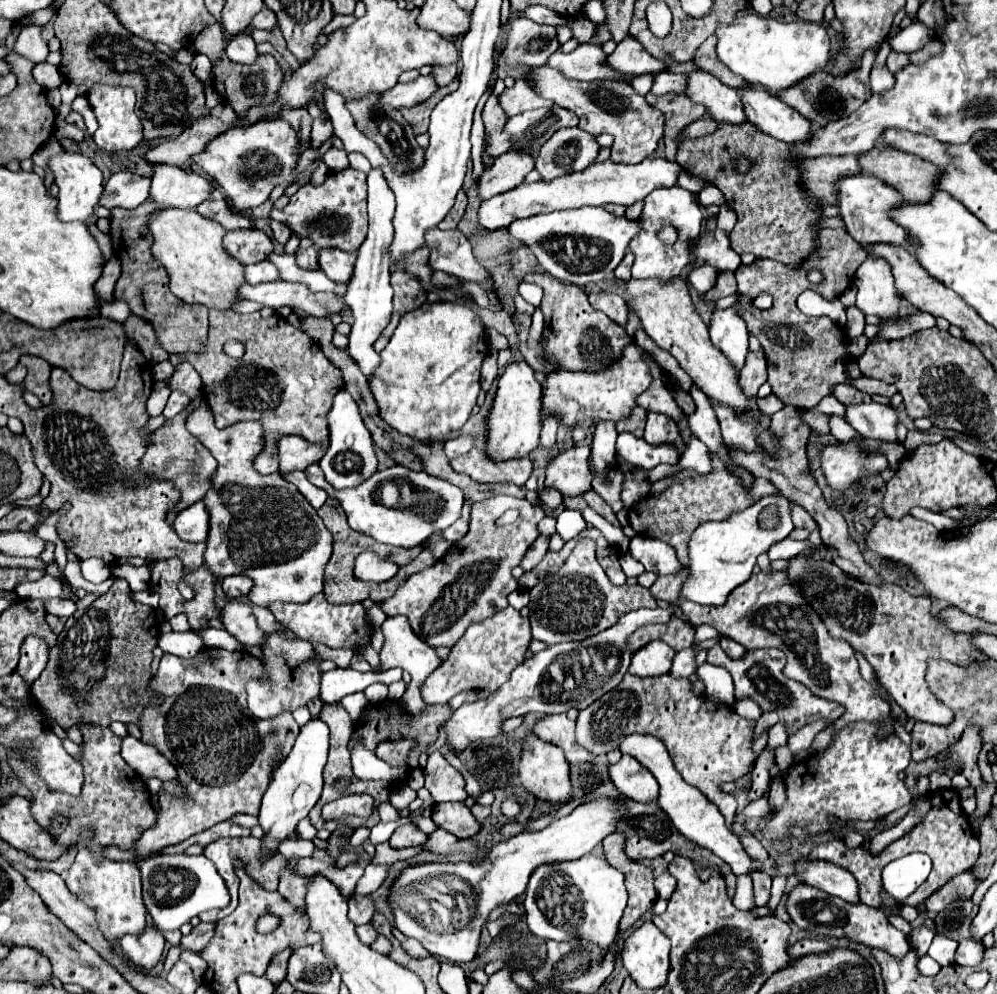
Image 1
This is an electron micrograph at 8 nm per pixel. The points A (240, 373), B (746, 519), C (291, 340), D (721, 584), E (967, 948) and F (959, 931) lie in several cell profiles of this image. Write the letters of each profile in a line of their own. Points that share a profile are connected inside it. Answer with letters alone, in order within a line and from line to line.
A C
B D
E
F

